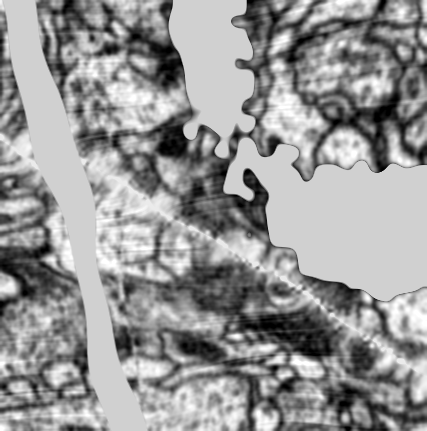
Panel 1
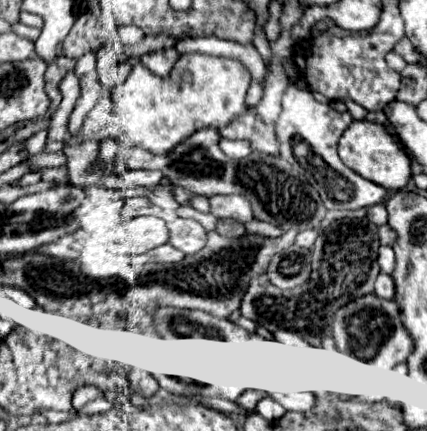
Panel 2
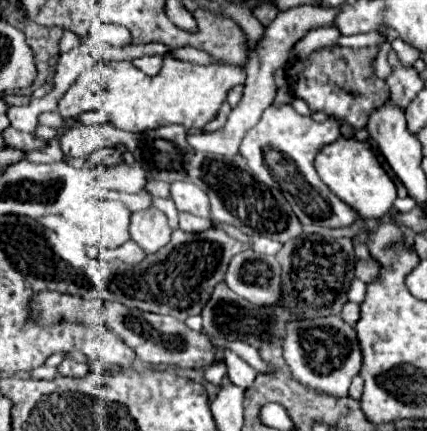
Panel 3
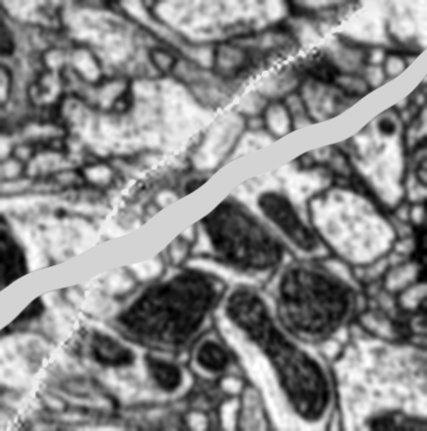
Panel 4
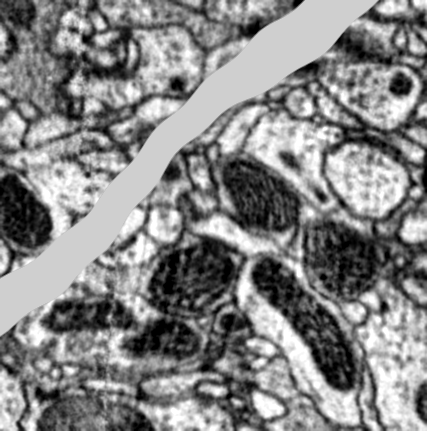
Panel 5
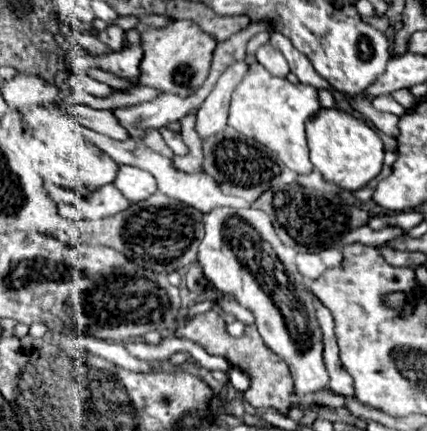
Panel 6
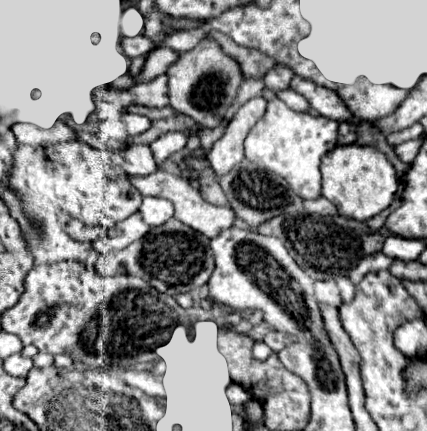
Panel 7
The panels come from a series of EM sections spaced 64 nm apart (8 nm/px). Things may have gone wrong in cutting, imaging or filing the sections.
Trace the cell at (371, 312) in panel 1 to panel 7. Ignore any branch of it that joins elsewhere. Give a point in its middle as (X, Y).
(328, 293)

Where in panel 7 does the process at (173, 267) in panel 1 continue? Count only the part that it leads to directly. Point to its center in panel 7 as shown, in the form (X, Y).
(156, 211)

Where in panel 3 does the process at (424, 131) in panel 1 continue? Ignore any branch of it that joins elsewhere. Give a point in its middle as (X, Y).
(426, 105)

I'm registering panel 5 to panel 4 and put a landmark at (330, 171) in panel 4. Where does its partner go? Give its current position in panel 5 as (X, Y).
(343, 127)

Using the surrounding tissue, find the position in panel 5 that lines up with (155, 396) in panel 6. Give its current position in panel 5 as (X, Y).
(176, 428)

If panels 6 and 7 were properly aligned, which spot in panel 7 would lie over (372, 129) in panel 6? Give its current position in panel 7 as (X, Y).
(390, 162)

